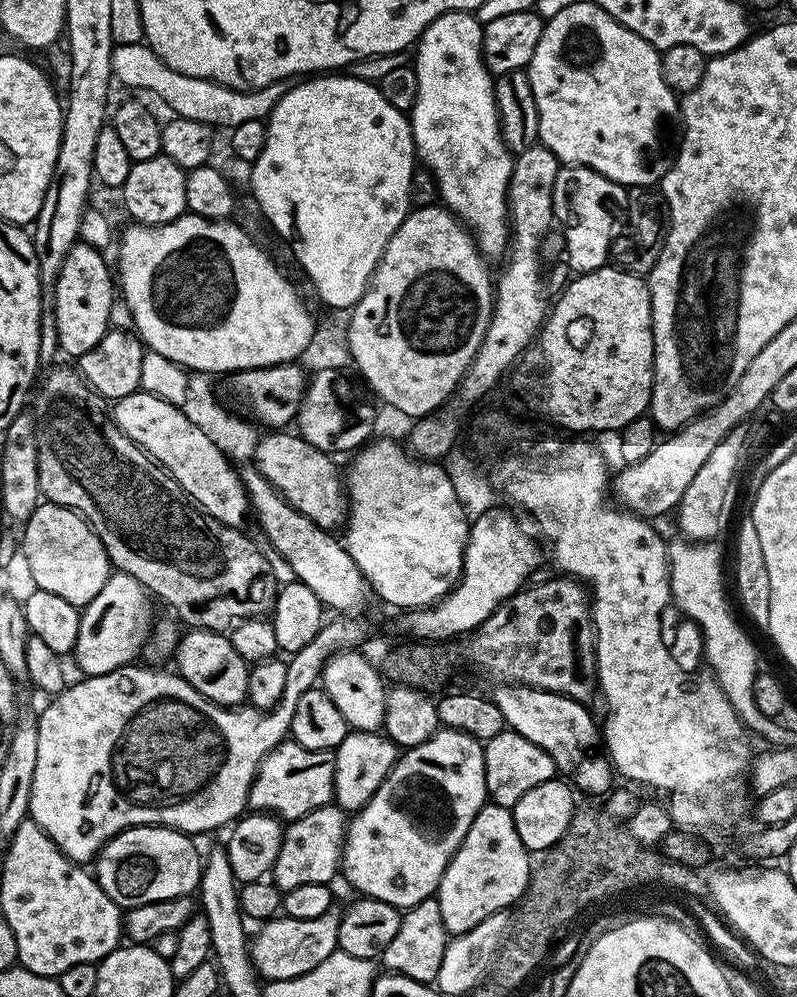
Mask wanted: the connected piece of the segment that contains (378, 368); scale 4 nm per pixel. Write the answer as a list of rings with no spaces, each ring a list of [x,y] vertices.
[[[443,206],[412,208],[408,217],[401,222],[390,242],[384,247],[380,261],[377,262],[374,274],[368,282],[367,290],[362,294],[359,302],[350,309],[349,316],[352,317],[348,320],[348,332],[346,328],[346,343],[351,353],[351,363],[355,367],[360,367],[360,372],[364,375],[363,383],[372,392],[376,391],[390,407],[397,408],[402,415],[412,416],[411,418],[428,416],[438,406],[442,406],[468,372],[474,354],[478,354],[478,346],[482,346],[482,338],[488,329],[488,320],[494,311],[494,280],[491,275],[488,277],[488,268],[484,264],[487,264],[485,257],[481,256],[480,249],[476,247],[467,227],[461,224],[447,208]]]

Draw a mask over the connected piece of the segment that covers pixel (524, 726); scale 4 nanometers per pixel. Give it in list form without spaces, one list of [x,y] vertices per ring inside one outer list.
[[[515,684],[496,686],[496,689],[490,692],[490,698],[498,706],[498,710],[502,710],[502,718],[511,731],[522,734],[522,738],[530,738],[530,742],[534,742],[534,746],[542,746],[542,750],[546,750],[546,754],[550,754],[550,758],[556,764],[557,773],[561,777],[568,778],[568,775],[572,772],[571,783],[579,791],[581,788],[584,792],[601,792],[601,794],[604,794],[613,787],[614,769],[611,760],[608,759],[607,755],[595,756],[594,753],[588,752],[591,748],[597,747],[599,749],[601,747],[602,736],[598,731],[597,721],[596,724],[592,721],[591,714],[584,709],[587,707],[581,701],[572,700],[568,696],[563,696],[557,692],[547,692],[541,688],[530,688]]]

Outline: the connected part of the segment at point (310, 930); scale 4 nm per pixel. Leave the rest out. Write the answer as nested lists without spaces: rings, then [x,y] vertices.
[[[336,910],[322,914],[322,918],[309,920],[281,915],[279,918],[263,921],[259,925],[260,933],[254,936],[250,944],[252,963],[265,981],[298,978],[314,970],[318,962],[326,962],[330,954],[337,952],[339,925],[340,912]]]

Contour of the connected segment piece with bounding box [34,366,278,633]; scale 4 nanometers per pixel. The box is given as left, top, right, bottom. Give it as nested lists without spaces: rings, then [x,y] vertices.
[[[56,367],[45,371],[49,372],[44,381],[42,376],[34,392],[41,497],[47,503],[66,506],[82,516],[98,534],[109,565],[117,572],[138,578],[143,588],[147,588],[159,603],[161,600],[169,604],[180,615],[181,625],[188,624],[184,626],[189,629],[205,628],[211,632],[227,633],[236,627],[238,621],[267,617],[276,605],[278,583],[269,562],[259,553],[257,541],[243,536],[240,528],[226,526],[193,506],[176,479],[139,444],[122,434],[112,420],[104,397],[84,382],[79,371],[75,367]]]

